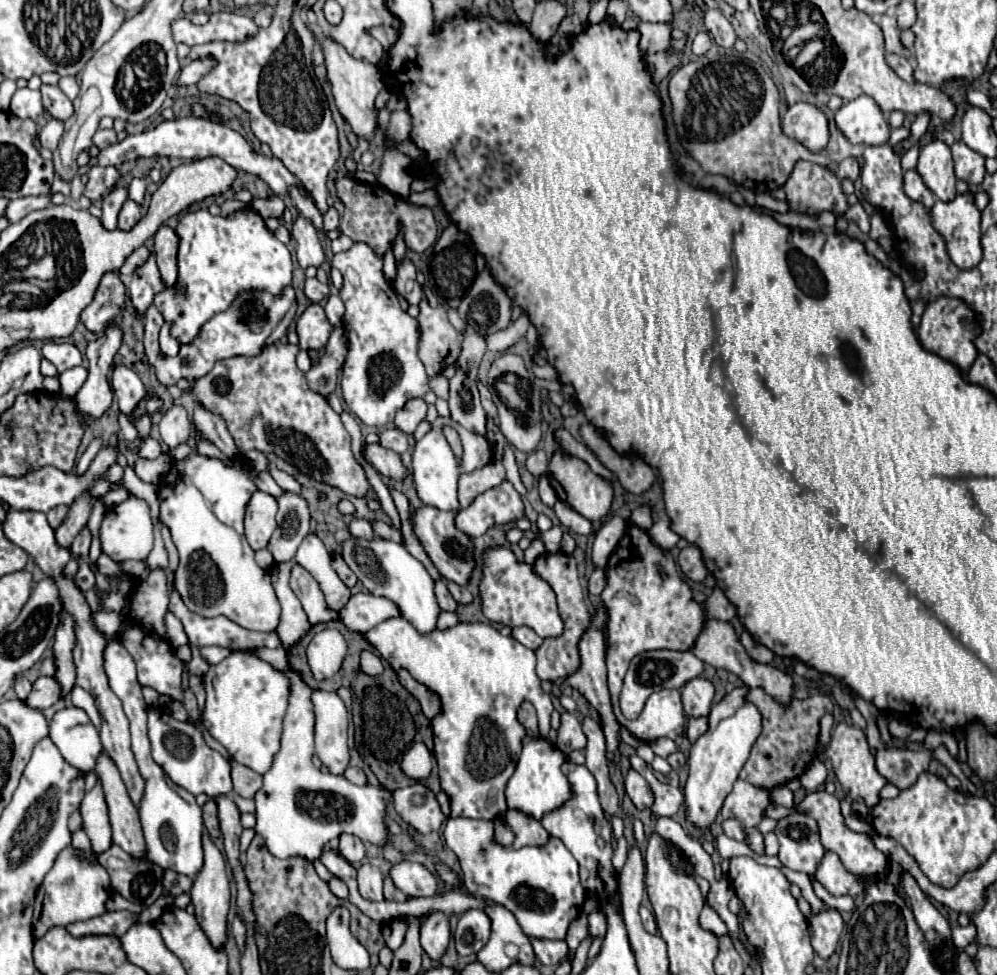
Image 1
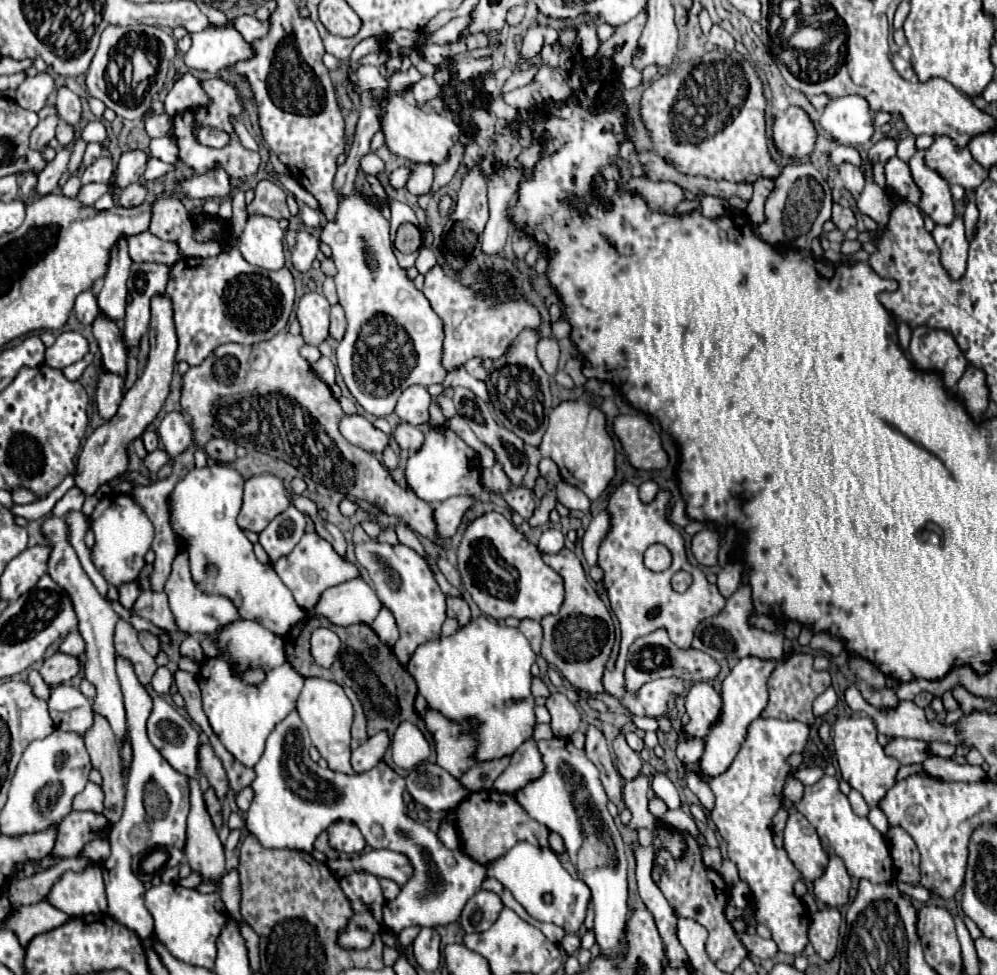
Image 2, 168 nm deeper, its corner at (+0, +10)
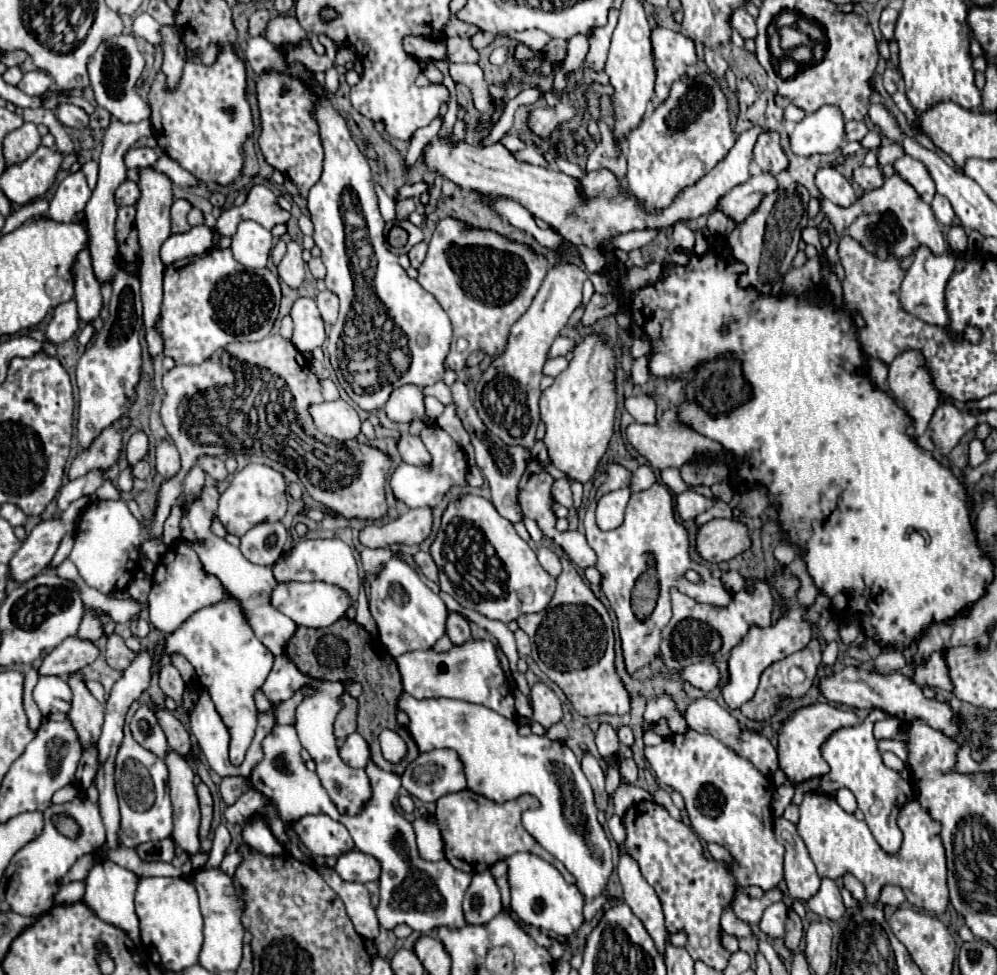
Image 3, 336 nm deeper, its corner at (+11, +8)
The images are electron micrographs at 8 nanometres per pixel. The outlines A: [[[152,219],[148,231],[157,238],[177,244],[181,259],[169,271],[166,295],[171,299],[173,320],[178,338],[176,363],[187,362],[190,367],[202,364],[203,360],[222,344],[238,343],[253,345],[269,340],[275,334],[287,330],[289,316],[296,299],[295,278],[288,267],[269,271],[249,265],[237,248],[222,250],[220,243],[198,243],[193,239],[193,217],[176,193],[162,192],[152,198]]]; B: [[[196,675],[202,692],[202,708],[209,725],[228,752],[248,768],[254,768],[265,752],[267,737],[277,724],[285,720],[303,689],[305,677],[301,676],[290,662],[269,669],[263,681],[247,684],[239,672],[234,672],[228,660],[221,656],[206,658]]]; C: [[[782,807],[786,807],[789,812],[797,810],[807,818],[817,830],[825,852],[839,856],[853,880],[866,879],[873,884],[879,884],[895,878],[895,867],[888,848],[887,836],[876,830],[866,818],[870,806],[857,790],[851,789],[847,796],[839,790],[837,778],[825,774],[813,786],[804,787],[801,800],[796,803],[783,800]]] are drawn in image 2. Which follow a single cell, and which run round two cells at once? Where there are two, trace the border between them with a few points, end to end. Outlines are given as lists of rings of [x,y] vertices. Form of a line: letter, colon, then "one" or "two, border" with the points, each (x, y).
A: two, border (222, 250), (217, 255), (211, 257), (181, 257)
B: one
C: two, border (848, 796), (847, 799), (850, 807), (858, 815), (865, 817)

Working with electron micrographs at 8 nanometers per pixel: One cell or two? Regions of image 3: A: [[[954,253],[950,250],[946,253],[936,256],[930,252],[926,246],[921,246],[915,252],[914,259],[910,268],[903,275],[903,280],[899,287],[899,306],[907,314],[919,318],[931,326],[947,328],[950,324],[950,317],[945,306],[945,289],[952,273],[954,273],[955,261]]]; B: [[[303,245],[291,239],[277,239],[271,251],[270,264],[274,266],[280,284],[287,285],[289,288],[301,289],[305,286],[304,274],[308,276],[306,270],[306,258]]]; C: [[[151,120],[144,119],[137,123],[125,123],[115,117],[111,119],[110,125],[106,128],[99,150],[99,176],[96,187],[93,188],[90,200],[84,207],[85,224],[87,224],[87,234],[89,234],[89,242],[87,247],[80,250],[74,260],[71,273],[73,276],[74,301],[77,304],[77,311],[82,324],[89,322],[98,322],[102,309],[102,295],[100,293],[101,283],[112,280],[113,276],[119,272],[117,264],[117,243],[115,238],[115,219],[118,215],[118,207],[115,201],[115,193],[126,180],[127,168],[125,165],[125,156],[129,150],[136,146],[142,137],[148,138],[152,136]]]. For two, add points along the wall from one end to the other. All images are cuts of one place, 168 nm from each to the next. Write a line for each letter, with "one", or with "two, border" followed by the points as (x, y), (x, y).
A: one
B: two, border (287, 240), (285, 253), (276, 268)
C: two, border (88, 246), (93, 272), (101, 282)

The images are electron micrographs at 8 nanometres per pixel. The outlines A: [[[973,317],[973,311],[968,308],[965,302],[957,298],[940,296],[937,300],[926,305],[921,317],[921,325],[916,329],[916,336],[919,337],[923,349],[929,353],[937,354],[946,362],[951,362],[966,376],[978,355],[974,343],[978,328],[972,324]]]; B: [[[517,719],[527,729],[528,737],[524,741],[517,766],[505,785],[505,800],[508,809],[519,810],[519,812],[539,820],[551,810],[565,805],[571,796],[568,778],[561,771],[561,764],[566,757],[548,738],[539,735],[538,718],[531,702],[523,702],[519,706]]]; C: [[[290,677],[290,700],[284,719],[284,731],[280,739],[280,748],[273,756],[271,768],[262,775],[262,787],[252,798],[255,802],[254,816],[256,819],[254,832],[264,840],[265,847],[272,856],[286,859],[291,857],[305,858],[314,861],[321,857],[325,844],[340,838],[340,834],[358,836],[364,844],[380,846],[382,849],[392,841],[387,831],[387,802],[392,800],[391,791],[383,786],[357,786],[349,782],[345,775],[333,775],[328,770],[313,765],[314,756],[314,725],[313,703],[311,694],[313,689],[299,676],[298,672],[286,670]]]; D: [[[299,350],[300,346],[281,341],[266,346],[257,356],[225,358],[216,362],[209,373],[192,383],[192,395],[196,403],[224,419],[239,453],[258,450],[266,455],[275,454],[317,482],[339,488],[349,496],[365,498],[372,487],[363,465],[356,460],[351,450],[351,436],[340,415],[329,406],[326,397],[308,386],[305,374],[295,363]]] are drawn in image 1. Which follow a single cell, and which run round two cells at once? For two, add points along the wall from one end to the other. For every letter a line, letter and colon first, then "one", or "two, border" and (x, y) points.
A: one
B: one
C: one
D: one

